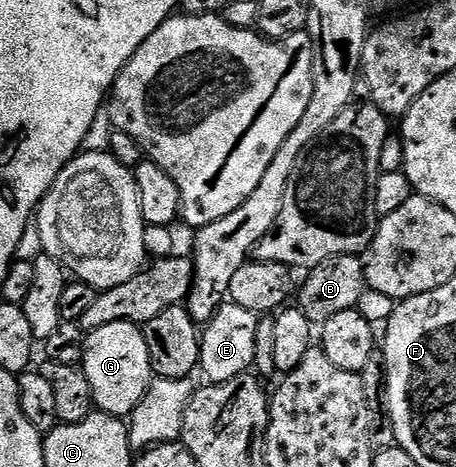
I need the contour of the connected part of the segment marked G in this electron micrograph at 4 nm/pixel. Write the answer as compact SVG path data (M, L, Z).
M111 322L89 333L80 367L88 378L88 386L92 386L95 409L119 418L129 417L136 410L152 381L148 342L142 328L132 322Z

